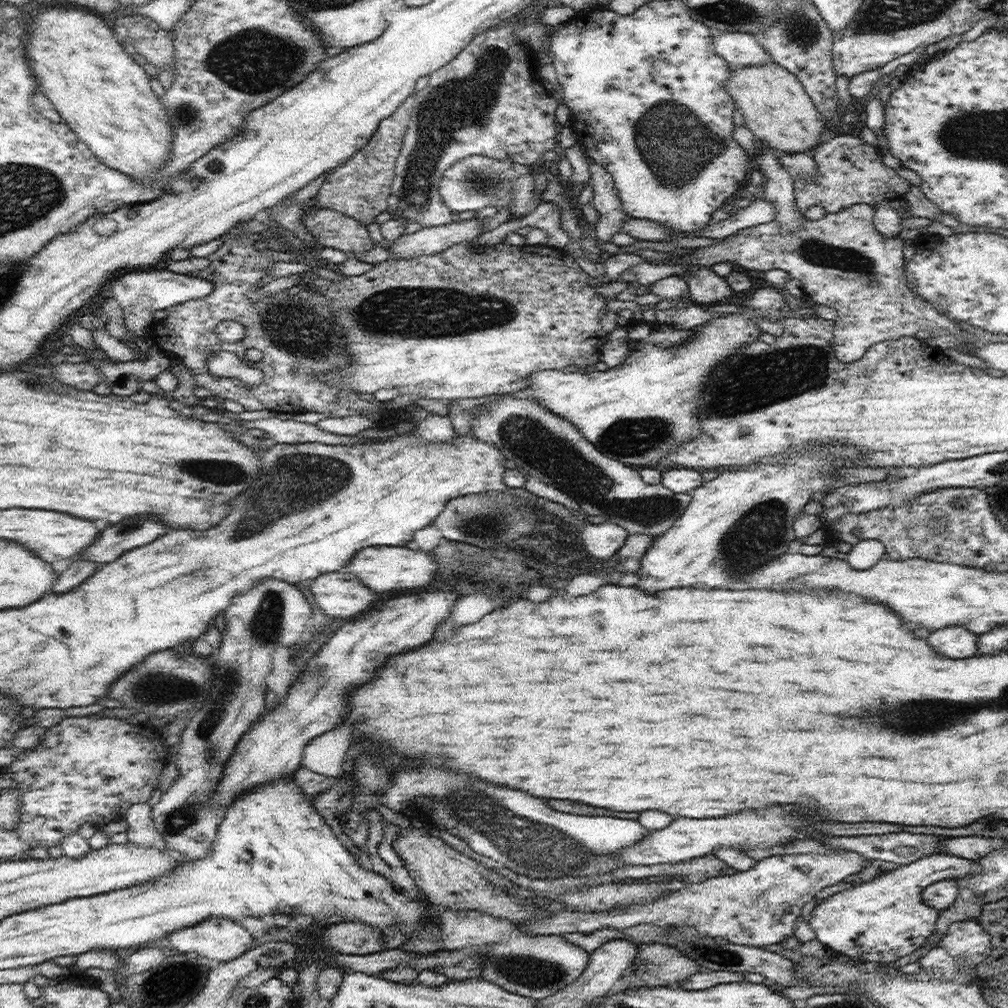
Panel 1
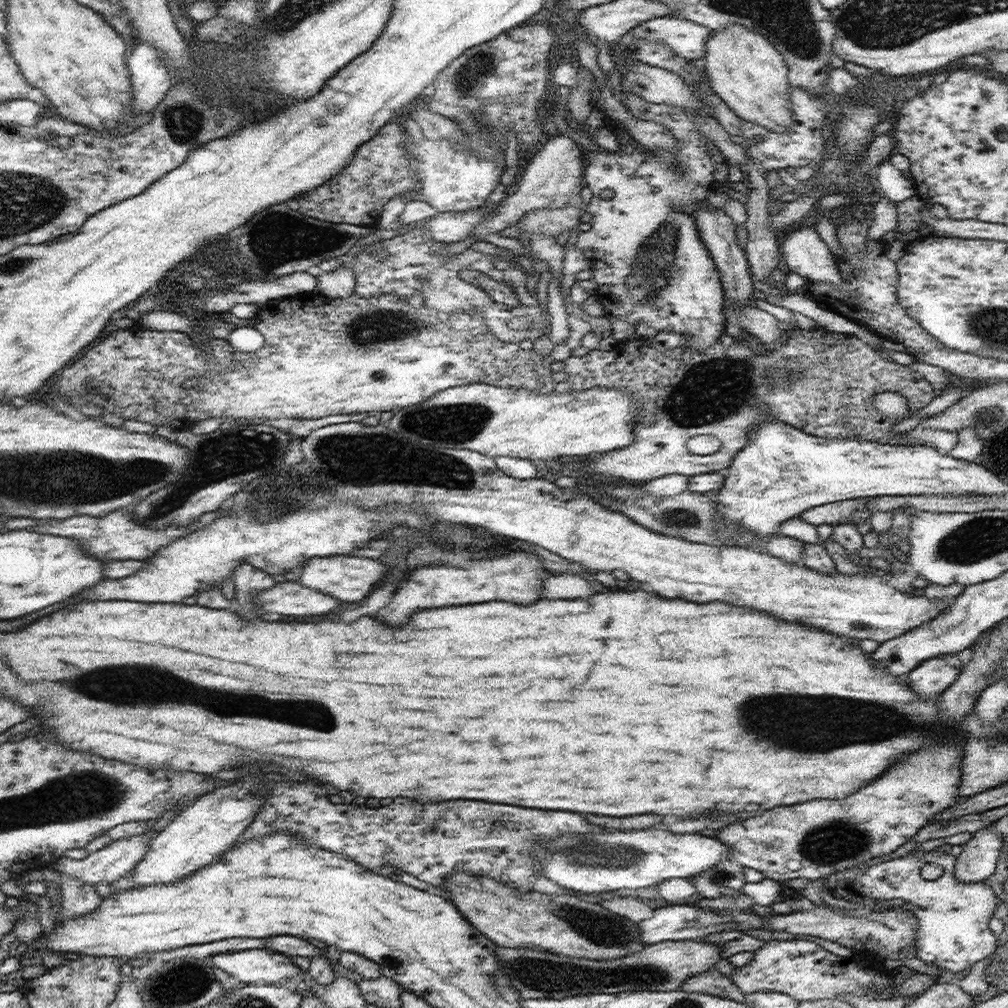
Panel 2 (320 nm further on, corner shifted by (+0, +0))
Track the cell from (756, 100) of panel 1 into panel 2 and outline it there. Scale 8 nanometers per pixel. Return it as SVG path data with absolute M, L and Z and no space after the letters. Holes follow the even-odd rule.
M731 24L706 40L703 66L709 85L737 117L782 134L792 126L788 67L779 50L755 30Z

